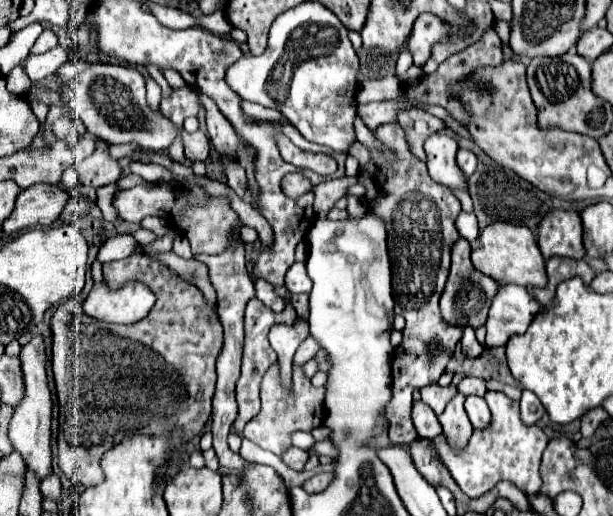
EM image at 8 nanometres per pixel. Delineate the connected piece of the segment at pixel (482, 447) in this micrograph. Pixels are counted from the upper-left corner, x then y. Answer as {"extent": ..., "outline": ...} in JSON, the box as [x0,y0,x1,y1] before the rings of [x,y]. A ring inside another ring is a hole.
{"extent":[432,391,548,497],"outline":[[[488,391],[488,407],[492,411],[492,421],[488,429],[476,429],[468,449],[464,453],[452,453],[448,443],[442,437],[432,441],[444,465],[450,469],[454,481],[468,497],[480,497],[490,491],[498,481],[512,481],[524,493],[538,493],[540,489],[540,459],[548,445],[548,437],[540,427],[528,427],[520,419],[518,401],[512,401],[502,391]]]}

